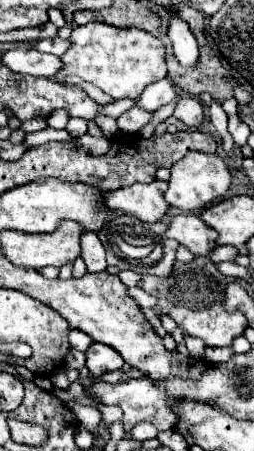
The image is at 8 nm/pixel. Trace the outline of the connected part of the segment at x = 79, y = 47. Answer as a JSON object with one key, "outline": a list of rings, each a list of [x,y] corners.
{"outline":[[[99,21],[75,27],[71,33],[71,49],[61,57],[63,69],[55,73],[55,81],[63,81],[69,75],[77,75],[83,81],[99,87],[113,99],[137,99],[143,89],[163,77],[165,67],[165,45],[161,39],[139,29],[117,29]]]}

